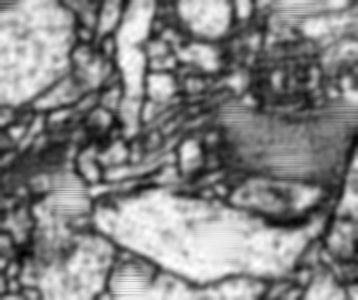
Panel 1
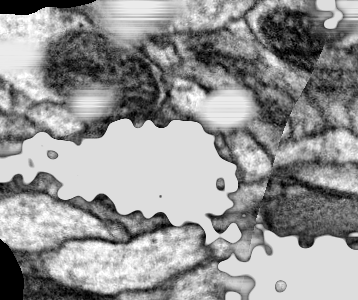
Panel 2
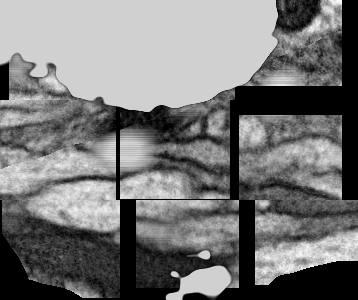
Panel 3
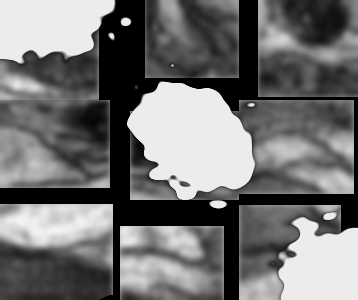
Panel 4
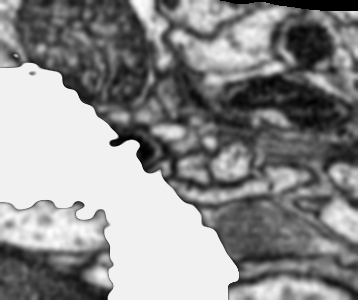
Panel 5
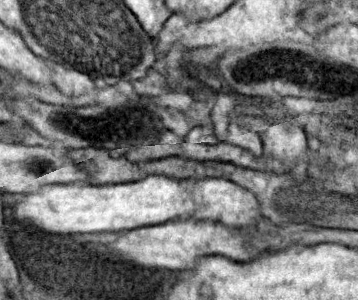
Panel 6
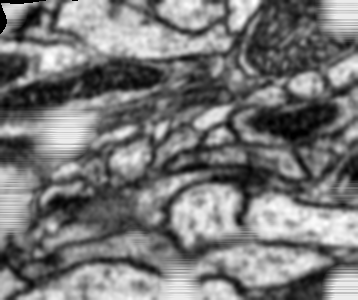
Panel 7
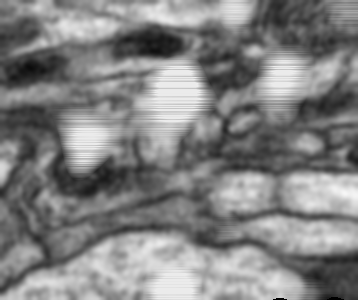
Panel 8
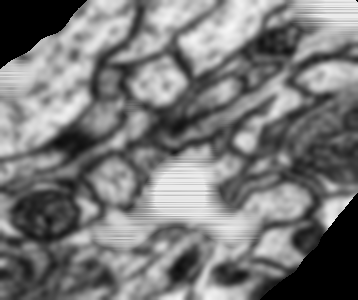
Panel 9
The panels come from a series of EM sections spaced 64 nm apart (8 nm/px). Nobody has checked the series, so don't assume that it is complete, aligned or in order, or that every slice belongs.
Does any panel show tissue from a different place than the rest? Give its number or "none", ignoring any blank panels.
1

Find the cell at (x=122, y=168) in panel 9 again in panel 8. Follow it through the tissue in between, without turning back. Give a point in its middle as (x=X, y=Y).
(x=158, y=148)

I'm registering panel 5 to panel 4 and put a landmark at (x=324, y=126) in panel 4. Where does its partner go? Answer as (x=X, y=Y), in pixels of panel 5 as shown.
(x=329, y=153)

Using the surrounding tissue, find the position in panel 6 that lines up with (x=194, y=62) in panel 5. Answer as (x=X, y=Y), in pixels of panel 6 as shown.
(x=202, y=36)

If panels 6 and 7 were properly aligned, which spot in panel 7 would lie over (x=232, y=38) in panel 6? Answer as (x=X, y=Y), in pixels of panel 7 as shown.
(x=156, y=49)

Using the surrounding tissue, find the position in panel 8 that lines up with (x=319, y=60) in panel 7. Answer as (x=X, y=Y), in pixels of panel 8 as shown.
(x=349, y=38)

